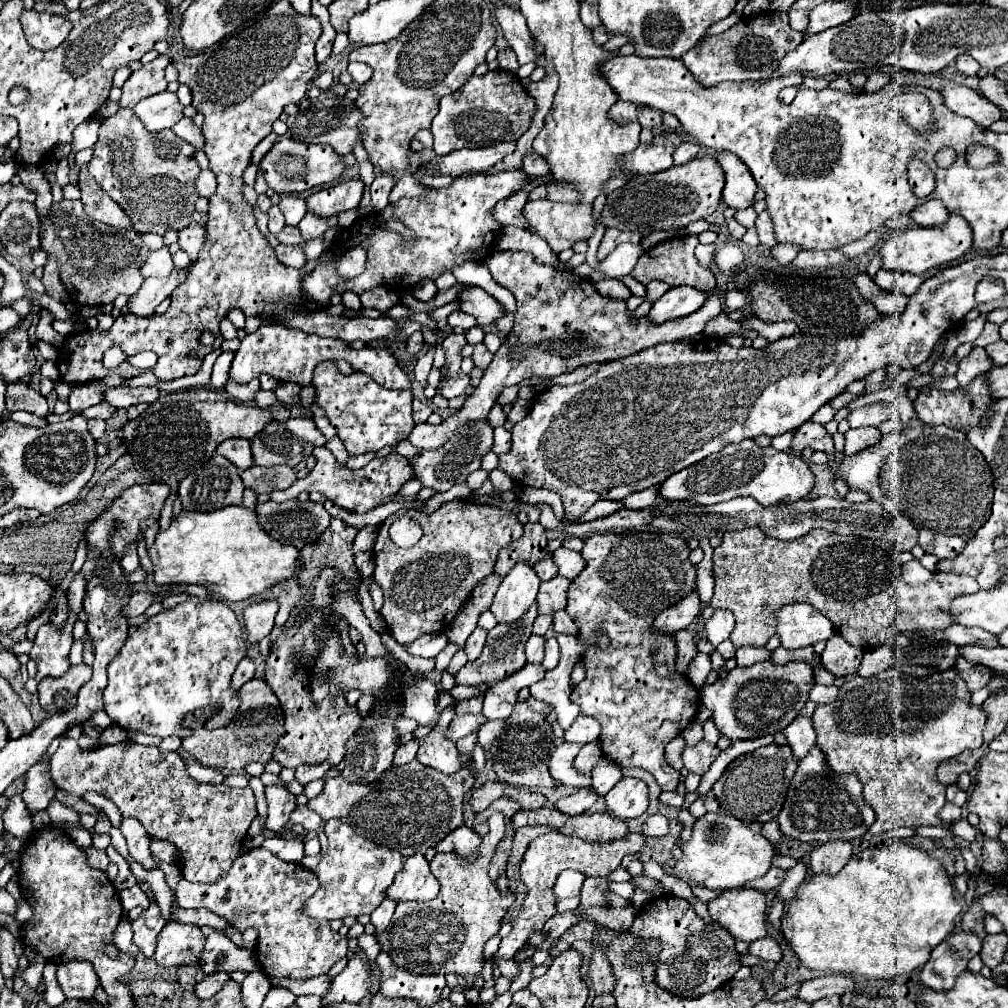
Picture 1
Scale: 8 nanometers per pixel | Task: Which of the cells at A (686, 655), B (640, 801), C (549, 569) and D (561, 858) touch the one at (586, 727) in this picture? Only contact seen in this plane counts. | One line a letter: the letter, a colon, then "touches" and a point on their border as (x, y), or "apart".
A: apart
B: apart
C: apart
D: apart

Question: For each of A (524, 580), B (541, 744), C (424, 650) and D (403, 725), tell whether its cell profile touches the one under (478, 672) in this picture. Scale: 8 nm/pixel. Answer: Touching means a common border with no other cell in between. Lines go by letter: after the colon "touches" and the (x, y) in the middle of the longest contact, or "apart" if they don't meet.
A: touches (516, 620)
B: apart
C: apart
D: apart

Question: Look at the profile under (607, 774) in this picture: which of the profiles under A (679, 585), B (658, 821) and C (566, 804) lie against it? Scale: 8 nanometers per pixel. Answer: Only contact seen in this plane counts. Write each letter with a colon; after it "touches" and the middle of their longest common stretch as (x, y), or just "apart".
A: touches (611, 760)
B: apart
C: touches (594, 791)

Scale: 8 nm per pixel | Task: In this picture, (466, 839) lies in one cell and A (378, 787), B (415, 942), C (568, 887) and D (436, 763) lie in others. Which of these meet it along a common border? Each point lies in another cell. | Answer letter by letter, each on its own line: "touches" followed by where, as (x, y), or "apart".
A: touches (448, 834)
B: touches (461, 857)
C: apart
D: apart

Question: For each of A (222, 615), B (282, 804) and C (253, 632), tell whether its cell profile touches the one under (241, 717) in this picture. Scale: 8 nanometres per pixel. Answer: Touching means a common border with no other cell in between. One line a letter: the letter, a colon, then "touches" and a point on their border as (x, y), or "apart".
A: touches (231, 719)
B: apart
C: apart

